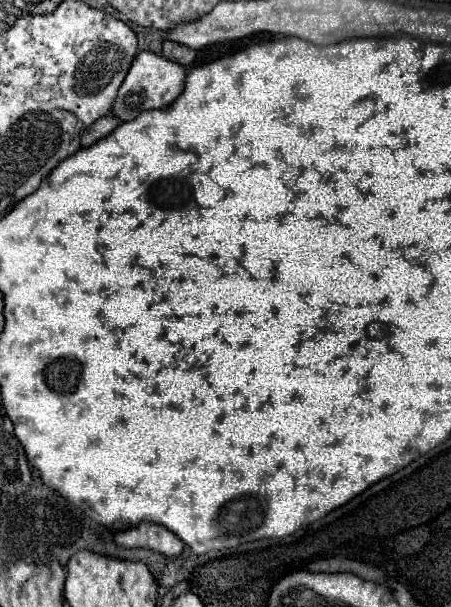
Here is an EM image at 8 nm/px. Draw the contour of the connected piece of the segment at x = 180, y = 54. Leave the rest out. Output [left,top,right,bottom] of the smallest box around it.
[162,40,196,66]

